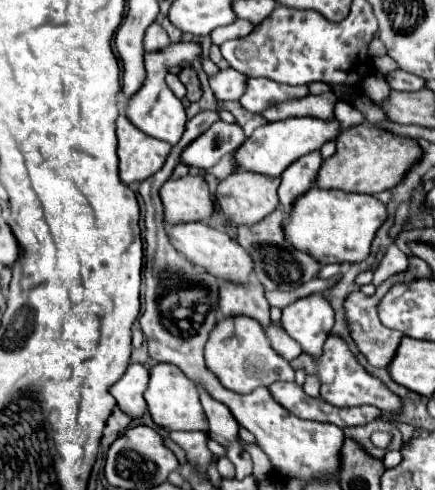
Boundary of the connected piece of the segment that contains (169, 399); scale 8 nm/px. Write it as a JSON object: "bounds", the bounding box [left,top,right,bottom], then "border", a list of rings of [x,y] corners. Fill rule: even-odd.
{"bounds":[144,363,208,433],"border":[[[156,363],[150,369],[150,383],[144,393],[148,411],[158,427],[168,431],[204,431],[208,433],[208,419],[202,411],[198,387],[172,363]]]}

